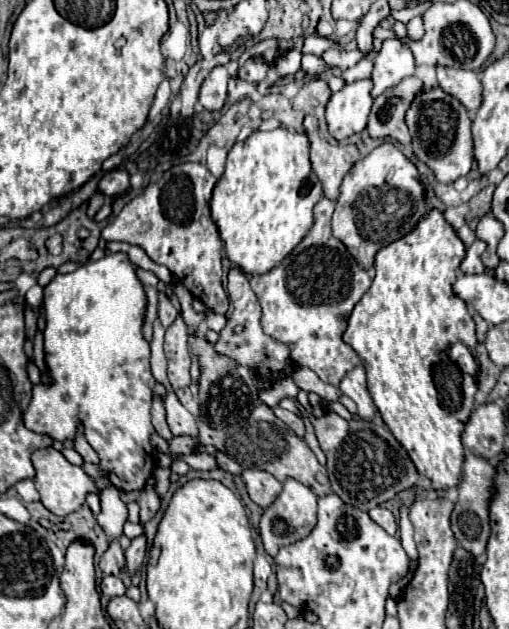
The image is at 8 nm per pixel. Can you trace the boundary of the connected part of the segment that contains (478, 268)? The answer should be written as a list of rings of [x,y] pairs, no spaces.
[[[475,240],[469,248],[467,248],[467,254],[465,254],[465,260],[461,262],[461,272],[465,274],[483,274],[485,272],[485,266],[481,262],[481,252],[487,248],[485,242],[481,240]]]

